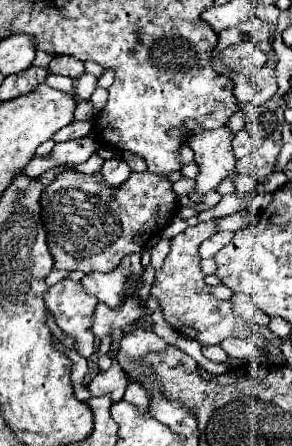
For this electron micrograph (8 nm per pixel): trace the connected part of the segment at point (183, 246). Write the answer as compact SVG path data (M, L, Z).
M214 220L200 222L198 226L188 226L184 232L172 238L170 254L166 256L162 268L156 272L150 296L160 304L164 320L178 332L184 334L200 346L220 344L226 338L246 338L250 340L262 354L266 352L268 340L258 332L254 322L244 320L234 312L232 300L218 300L212 294L212 286L204 282L204 272L200 270L201 258L198 256L198 246L214 234Z

